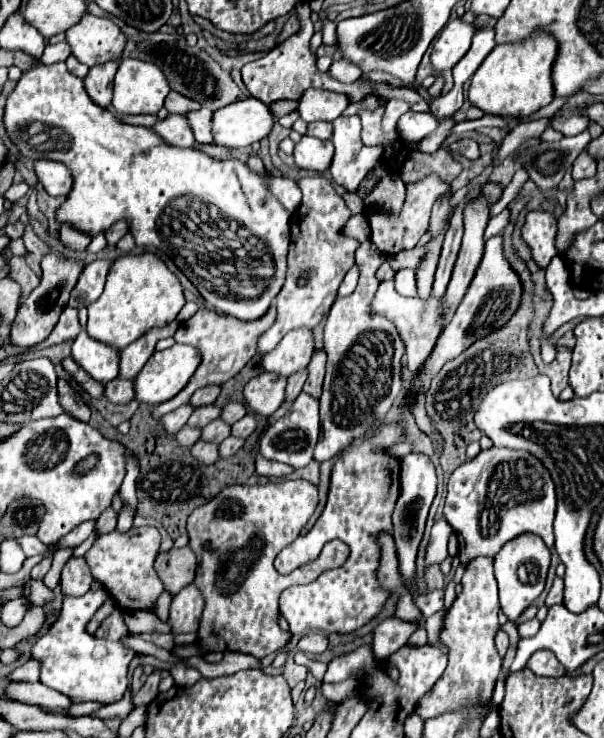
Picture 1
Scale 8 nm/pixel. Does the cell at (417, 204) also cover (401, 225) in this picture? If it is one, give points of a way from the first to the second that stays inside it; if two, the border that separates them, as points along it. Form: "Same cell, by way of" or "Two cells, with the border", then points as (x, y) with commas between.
Same cell, by way of (414, 218)

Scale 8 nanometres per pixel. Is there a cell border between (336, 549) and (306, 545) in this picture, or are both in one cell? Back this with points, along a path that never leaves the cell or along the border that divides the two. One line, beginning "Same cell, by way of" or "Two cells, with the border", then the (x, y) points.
Two cells, with the border (332, 569), (338, 569), (348, 561), (350, 549), (347, 543), (342, 542), (342, 540), (335, 539), (326, 543), (317, 560), (303, 565)

